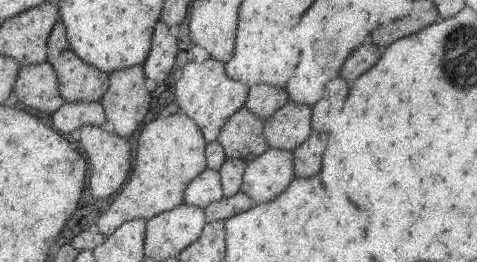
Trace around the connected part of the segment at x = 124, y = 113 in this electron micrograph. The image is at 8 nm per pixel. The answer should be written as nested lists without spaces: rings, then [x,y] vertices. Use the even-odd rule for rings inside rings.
[[[134,65],[109,75],[109,89],[101,99],[104,116],[119,137],[129,137],[149,111],[150,93],[145,88],[144,69]]]

